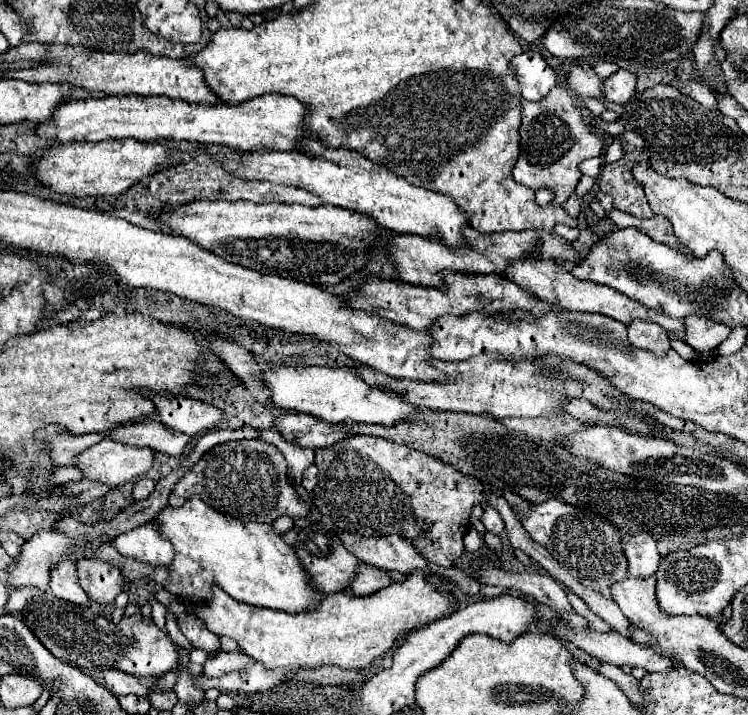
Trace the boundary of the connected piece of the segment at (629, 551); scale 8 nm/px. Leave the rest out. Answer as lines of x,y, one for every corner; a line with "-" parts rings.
646,533
630,537
630,541
624,545
624,555
628,561
630,575
646,577
646,575
654,575
658,569
660,555
658,555
654,539

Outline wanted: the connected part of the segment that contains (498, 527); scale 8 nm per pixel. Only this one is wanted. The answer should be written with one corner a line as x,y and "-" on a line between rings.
486,507
486,509
484,509
482,523
484,523
486,531
490,531
490,533
494,533
494,535
502,535
502,531
504,531
504,521
502,521
502,517
498,515
498,511
494,511
492,507

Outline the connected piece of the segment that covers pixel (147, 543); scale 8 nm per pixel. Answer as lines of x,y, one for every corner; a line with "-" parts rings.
154,521
118,535
114,543
124,557
134,557
152,565
170,565
174,561
174,545

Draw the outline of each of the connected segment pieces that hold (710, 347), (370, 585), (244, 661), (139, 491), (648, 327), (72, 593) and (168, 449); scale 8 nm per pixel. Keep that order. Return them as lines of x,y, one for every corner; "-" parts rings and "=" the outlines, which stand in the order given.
690,315
686,319
686,337
684,341
704,353
704,351
714,351
722,341
728,339
728,335
732,333
732,327
718,323
714,319
706,319
706,317
698,317
698,315
=
362,563
362,567
358,567
358,579
354,579
350,589
354,591
354,595
364,597
364,595
372,595
372,593
380,591
382,587
388,587
390,583
394,583
394,581
388,575
388,571
=
220,651
218,655
212,655
206,663
204,663
204,675
206,677
218,677
218,675
224,675
228,671
234,671
234,669
242,669
246,667
248,663
252,663
252,659
242,653
242,651
232,651
232,653
224,653
=
144,477
144,479
140,479
136,485
134,485
134,491
132,491
132,497
136,499
136,501
140,501
140,499
146,499
152,491
154,491
154,481
152,479
148,479
148,477
=
642,321
630,323
628,339
634,347
646,349
656,357
662,357
672,349
668,333
662,327
658,327
656,323
642,323
=
74,561
58,563
58,567
54,567
52,579
50,579
50,589
58,599
70,601
70,603
80,605
80,607
90,607
92,605
90,597
86,595
86,591
78,583
78,573
76,573
76,563
=
154,419
122,425
122,427
114,429
114,431
108,431
106,435
112,437
112,439
118,439
122,443
162,451
162,453
166,453
170,457
182,457
184,449
194,439
192,435
178,433
178,431
174,431
174,429
166,427
164,423
154,421

